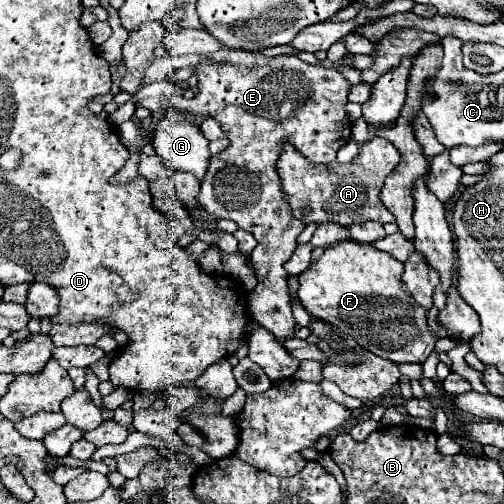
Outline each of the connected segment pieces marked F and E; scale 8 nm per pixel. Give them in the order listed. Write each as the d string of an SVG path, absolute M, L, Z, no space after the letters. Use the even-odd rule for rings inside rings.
M344 241L326 247L324 255L304 273L298 275L298 299L306 307L306 311L314 317L340 325L348 335L352 335L364 349L396 363L424 363L428 355L434 351L434 345L440 337L448 337L446 329L440 329L438 335L432 335L426 325L424 307L420 307L414 297L404 289L402 283L404 265L390 257L384 251L374 249L372 245L360 245L356 241Z
M220 49L214 53L208 53L210 61L216 63L202 63L196 67L194 75L200 83L200 93L192 99L184 97L144 97L138 101L140 107L150 109L152 113L164 113L168 107L178 109L184 115L192 117L212 117L220 123L224 129L230 145L212 157L210 167L200 183L200 195L198 201L214 215L226 217L238 227L250 231L258 245L252 251L252 263L256 269L258 285L254 289L254 295L248 299L250 315L276 339L288 339L294 335L294 315L290 309L290 295L288 295L288 273L284 271L284 263L290 259L292 251L296 249L296 237L304 231L304 223L296 217L292 217L292 207L288 199L284 197L282 179L278 175L278 159L282 153L282 145L290 143L296 147L298 153L308 157L314 165L330 165L336 161L336 151L350 141L350 129L352 123L346 115L346 103L348 103L348 91L350 83L336 71L326 69L322 65L310 65L298 59L296 55L276 55L266 57L262 53L248 53L248 51L232 51L232 49Z

